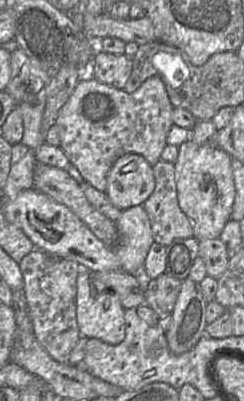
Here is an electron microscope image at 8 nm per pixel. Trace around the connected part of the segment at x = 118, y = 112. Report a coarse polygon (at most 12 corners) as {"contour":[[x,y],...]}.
{"contour":[[159,76],[132,93],[81,79],[55,121],[85,182],[121,156],[161,160],[173,109]]}

